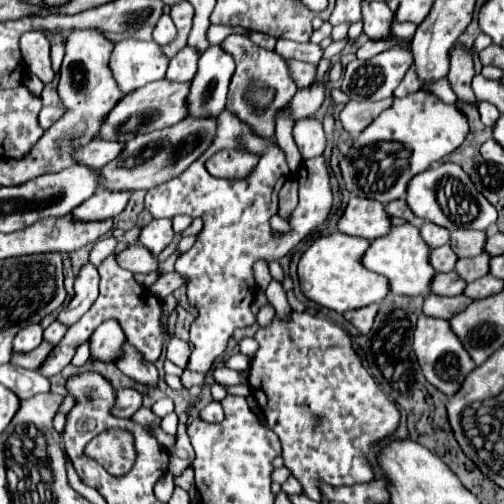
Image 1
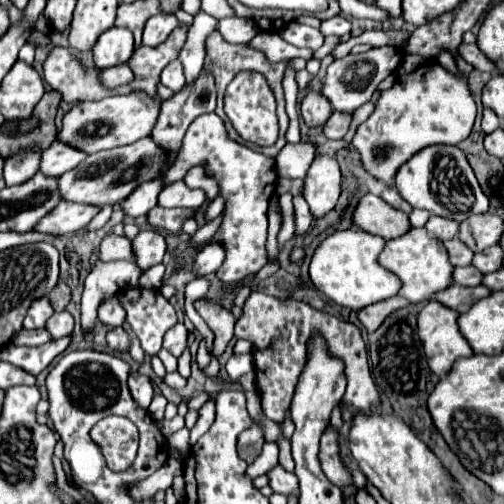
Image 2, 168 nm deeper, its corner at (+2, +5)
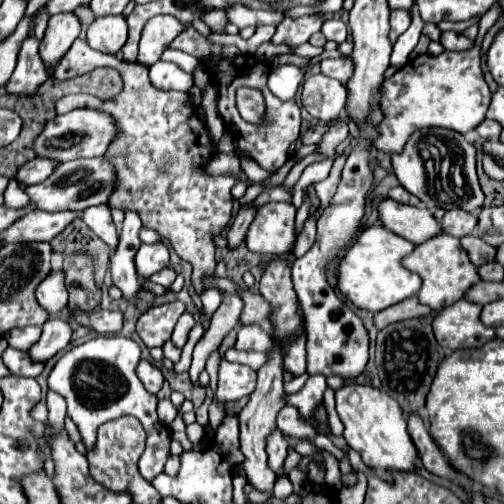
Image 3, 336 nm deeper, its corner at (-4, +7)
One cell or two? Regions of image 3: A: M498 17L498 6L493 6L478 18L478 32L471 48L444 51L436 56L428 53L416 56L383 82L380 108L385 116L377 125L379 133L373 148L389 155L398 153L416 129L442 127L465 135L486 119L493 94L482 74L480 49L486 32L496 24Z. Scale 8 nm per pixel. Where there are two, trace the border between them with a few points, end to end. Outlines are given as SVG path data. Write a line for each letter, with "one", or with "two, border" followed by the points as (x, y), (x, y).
A: one

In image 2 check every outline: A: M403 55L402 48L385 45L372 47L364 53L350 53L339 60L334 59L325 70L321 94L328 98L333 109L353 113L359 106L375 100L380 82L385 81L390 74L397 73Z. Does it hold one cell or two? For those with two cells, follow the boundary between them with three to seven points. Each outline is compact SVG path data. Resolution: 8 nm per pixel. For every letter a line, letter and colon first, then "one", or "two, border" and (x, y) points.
A: one

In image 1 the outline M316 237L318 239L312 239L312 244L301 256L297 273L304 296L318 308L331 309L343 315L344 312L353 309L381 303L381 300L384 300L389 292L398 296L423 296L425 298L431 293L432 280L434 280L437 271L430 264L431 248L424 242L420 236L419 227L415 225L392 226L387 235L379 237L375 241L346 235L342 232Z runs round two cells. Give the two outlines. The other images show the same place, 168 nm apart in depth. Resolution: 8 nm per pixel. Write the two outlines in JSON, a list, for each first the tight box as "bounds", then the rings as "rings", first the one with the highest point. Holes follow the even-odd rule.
[{"bounds":[362,224,437,296],"rings":[[[411,224],[392,226],[389,233],[371,241],[362,263],[366,269],[384,275],[388,279],[392,294],[398,296],[423,296],[431,293],[432,280],[437,274],[430,264],[431,248],[420,236],[419,227]]]},{"bounds":[298,232,391,315],"rings":[[[342,232],[318,235],[301,256],[298,263],[300,288],[304,296],[318,308],[327,308],[343,315],[353,309],[381,303],[391,289],[384,275],[373,273],[364,267],[362,260],[371,241],[361,237],[346,235]]]}]

